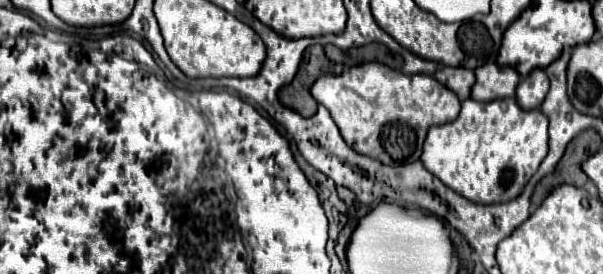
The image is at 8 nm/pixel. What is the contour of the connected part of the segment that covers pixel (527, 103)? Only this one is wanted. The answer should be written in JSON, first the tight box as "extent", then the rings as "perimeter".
{"extent":[516,69,548,109],"perimeter":[[[534,69],[528,77],[524,77],[516,89],[516,101],[520,109],[538,109],[548,93],[548,77],[542,69]]]}

